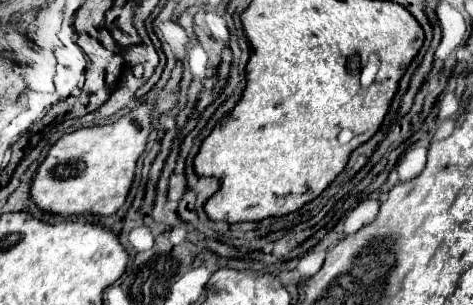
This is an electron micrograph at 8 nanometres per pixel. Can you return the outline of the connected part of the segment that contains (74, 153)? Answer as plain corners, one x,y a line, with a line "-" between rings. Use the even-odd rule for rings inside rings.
140,104
114,124
82,128
62,136
46,154
32,176
30,200
44,212
56,216
112,216
126,200
136,160
144,152
150,134
150,112
154,104

